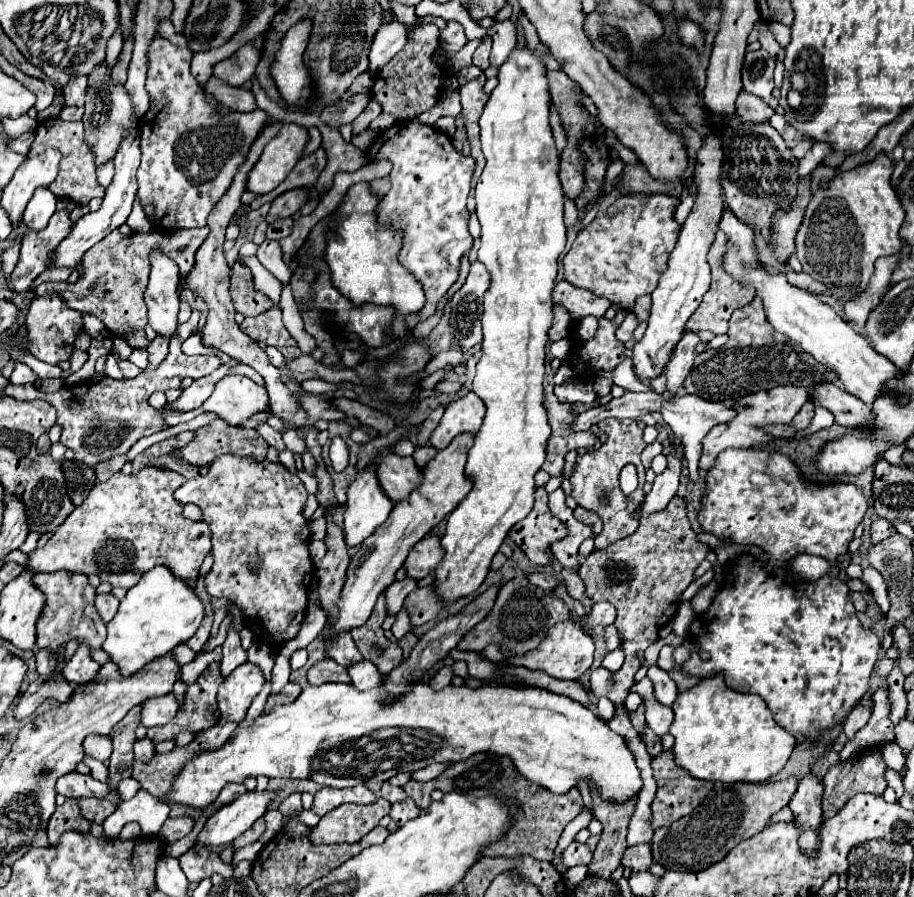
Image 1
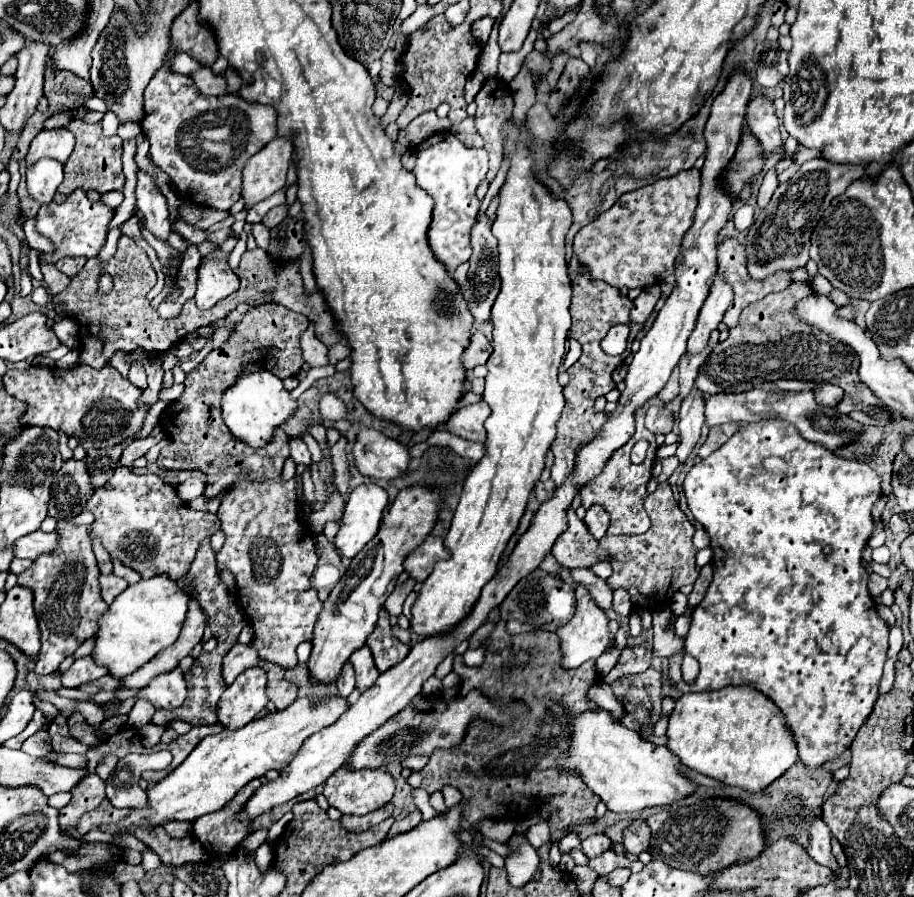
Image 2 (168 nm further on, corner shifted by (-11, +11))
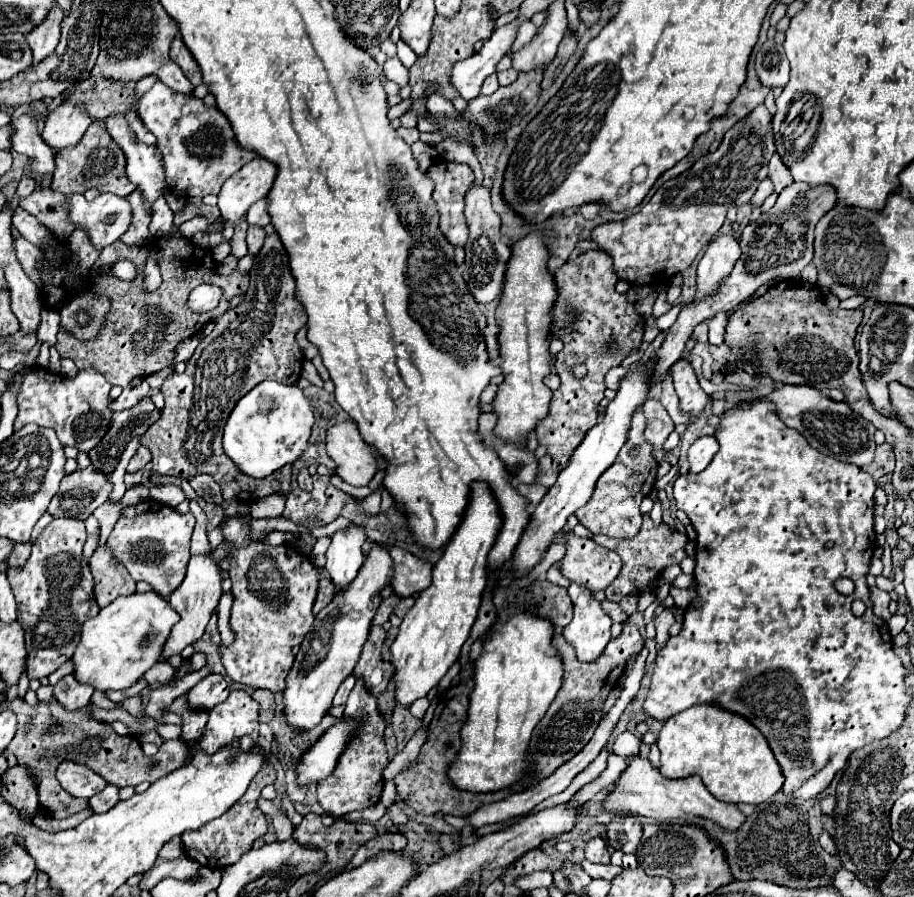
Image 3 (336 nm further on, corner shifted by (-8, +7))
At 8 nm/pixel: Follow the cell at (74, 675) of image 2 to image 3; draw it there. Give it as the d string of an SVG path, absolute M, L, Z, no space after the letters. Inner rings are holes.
M73 675L63 677L55 687L55 699L67 709L67 711L77 711L89 705L89 699L95 689L89 689L89 685L77 685L77 679Z

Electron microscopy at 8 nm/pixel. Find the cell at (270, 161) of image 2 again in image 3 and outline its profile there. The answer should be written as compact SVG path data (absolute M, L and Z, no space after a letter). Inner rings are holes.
M255 157L253 161L243 165L241 171L231 175L223 183L217 195L221 217L233 223L241 221L241 217L245 217L247 209L255 201L267 197L275 175L277 175L277 169L273 169L273 163L261 157Z

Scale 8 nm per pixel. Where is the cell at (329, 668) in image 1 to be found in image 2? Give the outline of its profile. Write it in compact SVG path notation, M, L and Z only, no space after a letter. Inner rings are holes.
M344 663L338 679L336 679L336 685L338 685L338 691L342 697L348 697L352 693L352 689L356 687L356 681L354 681L354 667L352 663Z

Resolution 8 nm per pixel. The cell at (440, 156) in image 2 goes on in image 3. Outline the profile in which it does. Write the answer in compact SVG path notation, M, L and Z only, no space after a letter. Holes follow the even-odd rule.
M437 161L429 167L427 175L435 183L433 199L441 213L441 231L453 245L465 245L467 225L463 217L465 193L475 181L473 171L467 165Z

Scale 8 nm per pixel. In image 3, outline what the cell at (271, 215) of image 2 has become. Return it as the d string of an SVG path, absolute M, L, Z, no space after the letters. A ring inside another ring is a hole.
M251 225L249 231L247 231L247 247L249 247L249 253L251 255L257 255L261 251L263 239L265 239L265 231L261 227Z

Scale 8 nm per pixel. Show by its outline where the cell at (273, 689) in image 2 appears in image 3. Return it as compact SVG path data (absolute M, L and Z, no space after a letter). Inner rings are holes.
M255 689L251 697L259 703L259 721L269 723L275 715L275 699L273 693L265 693L265 689Z

